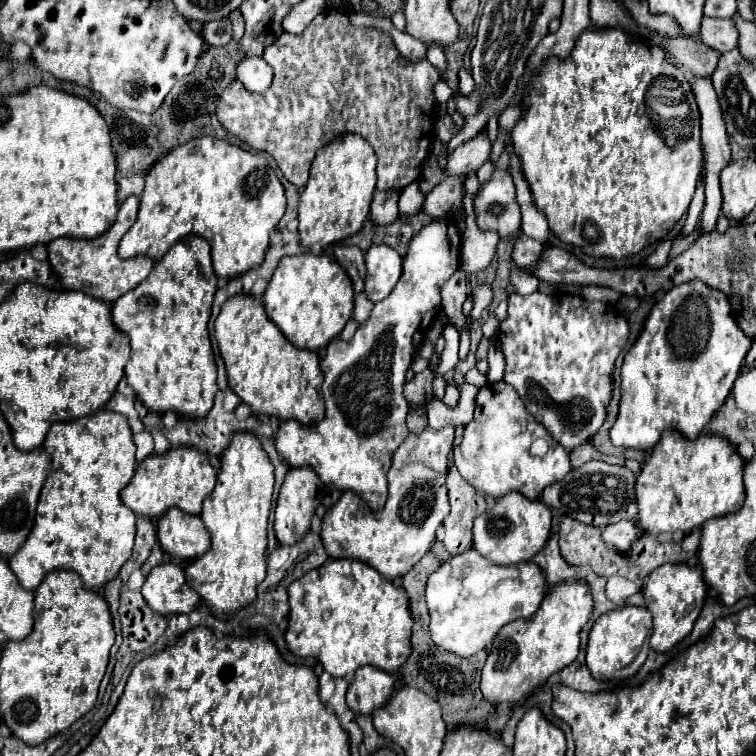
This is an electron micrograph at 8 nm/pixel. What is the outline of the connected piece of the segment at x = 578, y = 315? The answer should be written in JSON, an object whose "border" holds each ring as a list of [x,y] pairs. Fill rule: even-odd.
{"border":[[[534,292],[530,296],[508,296],[508,318],[498,328],[498,338],[506,356],[504,382],[510,384],[528,412],[562,444],[568,452],[588,442],[606,418],[606,406],[612,398],[612,370],[620,350],[626,346],[630,334],[628,320],[608,304],[574,300],[574,296],[546,296]]]}

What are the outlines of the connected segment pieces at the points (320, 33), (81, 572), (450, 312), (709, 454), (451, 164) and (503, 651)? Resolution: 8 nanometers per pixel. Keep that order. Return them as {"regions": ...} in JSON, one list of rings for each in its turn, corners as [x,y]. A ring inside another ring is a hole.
{"regions":[[[[334,8],[316,16],[302,34],[294,36],[284,32],[264,50],[264,60],[274,68],[272,88],[264,94],[252,94],[238,80],[232,82],[218,98],[218,118],[230,134],[238,136],[254,150],[270,154],[294,186],[304,188],[314,154],[338,134],[348,132],[364,136],[374,148],[378,158],[378,190],[404,188],[420,176],[420,164],[430,153],[431,139],[435,136],[434,115],[438,113],[432,90],[438,82],[438,72],[428,60],[420,64],[406,62],[386,34],[372,28],[352,26],[348,14]],[[314,110],[316,116],[320,116],[318,126],[314,124]]],[[[98,410],[92,416],[84,416],[80,420],[52,424],[42,446],[52,458],[52,470],[40,492],[32,532],[28,534],[24,546],[14,556],[8,558],[8,566],[16,574],[22,588],[36,590],[40,580],[44,578],[42,574],[48,574],[50,570],[74,572],[74,562],[76,562],[76,574],[84,580],[84,586],[88,590],[98,590],[106,582],[114,580],[114,576],[120,572],[124,562],[130,558],[134,546],[136,514],[128,510],[120,500],[122,488],[130,482],[136,470],[136,460],[134,460],[136,446],[132,442],[132,432],[124,416],[120,416],[118,412]]],[[[454,272],[454,276],[448,280],[448,284],[444,284],[442,288],[442,310],[448,316],[450,324],[456,326],[458,332],[472,332],[472,320],[470,316],[466,316],[462,312],[462,304],[468,296],[468,286],[466,286],[466,278],[460,272]]],[[[662,432],[660,442],[652,450],[650,458],[644,462],[642,472],[636,478],[636,504],[638,504],[638,522],[648,534],[664,532],[690,532],[700,528],[706,520],[714,516],[724,516],[736,512],[744,504],[744,484],[742,484],[744,460],[736,448],[722,436],[702,434],[696,440],[684,438],[680,432]]],[[[480,132],[478,136],[466,140],[464,144],[460,144],[446,162],[446,168],[442,170],[442,178],[450,178],[450,176],[462,176],[466,172],[478,170],[486,158],[490,154],[490,144],[488,144],[488,134]]],[[[560,582],[544,596],[538,612],[506,624],[494,638],[494,646],[482,668],[480,690],[486,700],[516,704],[522,696],[542,686],[548,676],[566,668],[578,656],[580,630],[592,614],[592,594],[586,582]]]]}

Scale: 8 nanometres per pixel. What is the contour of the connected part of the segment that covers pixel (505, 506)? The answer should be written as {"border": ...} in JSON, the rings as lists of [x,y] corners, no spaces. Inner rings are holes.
{"border":[[[510,492],[508,496],[502,496],[492,510],[480,514],[474,520],[472,548],[498,566],[528,562],[536,552],[544,548],[550,534],[550,524],[552,524],[550,508],[544,508],[544,504],[540,504],[538,500],[528,500],[518,492]]]}

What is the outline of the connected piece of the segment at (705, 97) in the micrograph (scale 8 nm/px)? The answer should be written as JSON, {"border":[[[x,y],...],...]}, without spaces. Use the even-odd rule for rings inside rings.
{"border":[[[694,76],[694,94],[696,94],[700,114],[702,114],[702,152],[704,152],[704,184],[706,184],[706,206],[702,212],[702,228],[704,228],[704,232],[710,232],[716,224],[718,214],[720,214],[718,176],[720,176],[722,168],[728,166],[728,162],[730,162],[730,146],[728,146],[728,134],[724,132],[724,122],[720,116],[716,92],[712,92],[712,80]]]}

